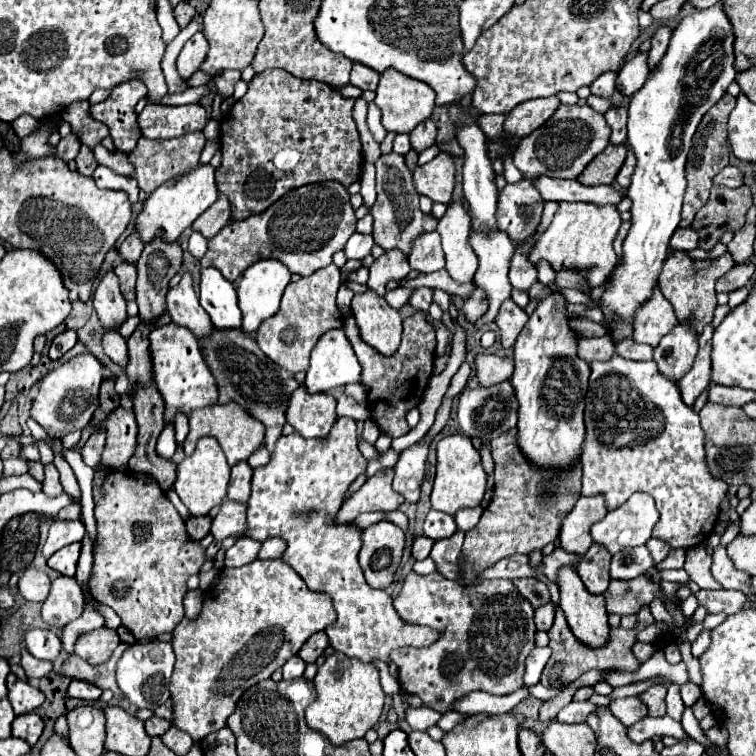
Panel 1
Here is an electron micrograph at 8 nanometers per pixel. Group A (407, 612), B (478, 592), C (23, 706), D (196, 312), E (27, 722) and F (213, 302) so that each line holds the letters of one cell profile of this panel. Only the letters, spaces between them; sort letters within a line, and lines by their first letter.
A B
C
D
E
F

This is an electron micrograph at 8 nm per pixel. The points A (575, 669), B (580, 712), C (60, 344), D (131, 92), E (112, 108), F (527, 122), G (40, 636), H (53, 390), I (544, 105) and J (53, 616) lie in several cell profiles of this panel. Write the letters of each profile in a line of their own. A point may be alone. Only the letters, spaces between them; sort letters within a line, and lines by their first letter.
A
B
C
D E
F I
G
H
J

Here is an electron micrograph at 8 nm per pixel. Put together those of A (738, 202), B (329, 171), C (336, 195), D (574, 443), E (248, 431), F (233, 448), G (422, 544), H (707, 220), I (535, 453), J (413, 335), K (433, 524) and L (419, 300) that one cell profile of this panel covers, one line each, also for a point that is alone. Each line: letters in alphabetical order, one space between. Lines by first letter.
A H
B
C
D I
E F
G
J
K
L

